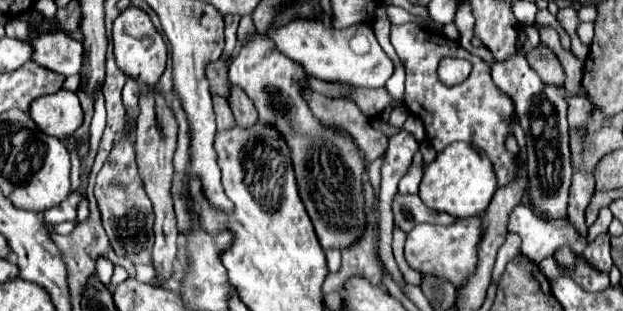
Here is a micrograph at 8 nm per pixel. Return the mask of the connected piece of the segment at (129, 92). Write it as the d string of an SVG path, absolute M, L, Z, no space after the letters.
M129 77L129 79L127 79L127 85L123 87L123 103L125 103L125 107L127 107L129 111L131 111L131 109L137 109L139 91L141 91L141 85L135 85L135 81Z

